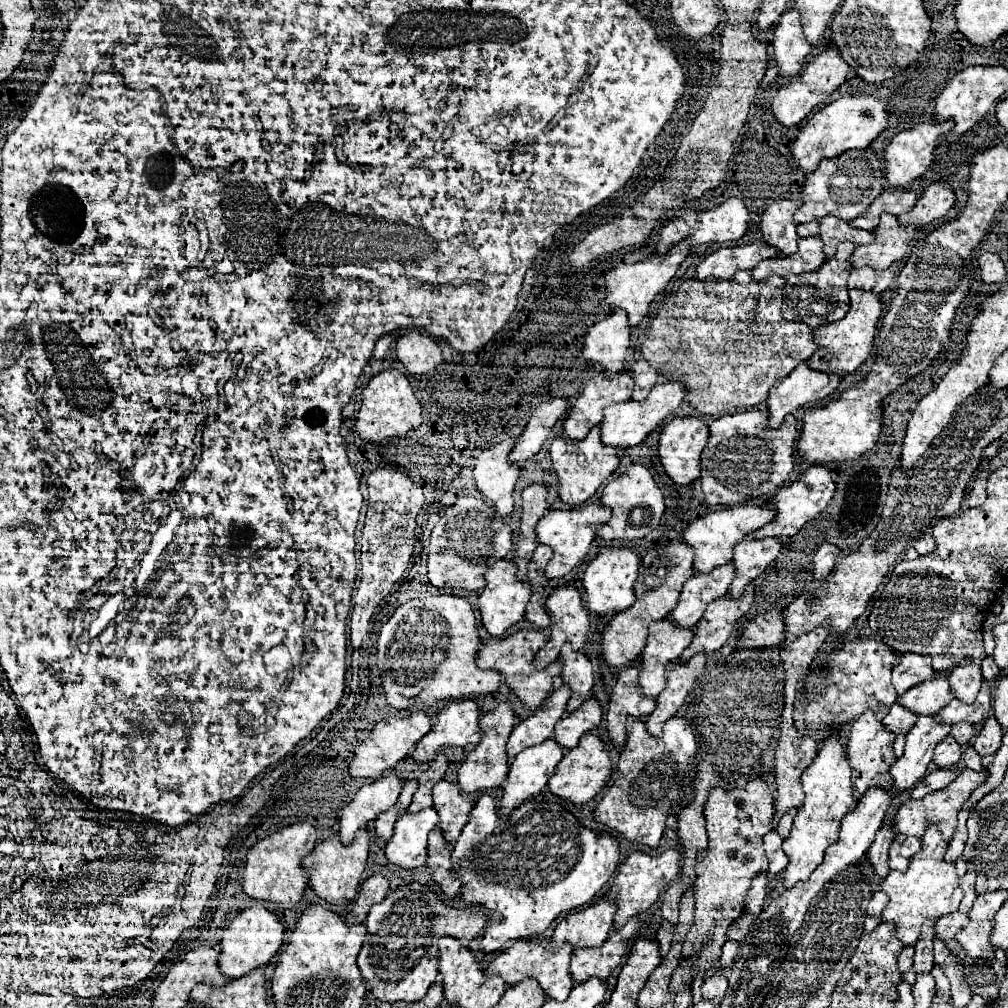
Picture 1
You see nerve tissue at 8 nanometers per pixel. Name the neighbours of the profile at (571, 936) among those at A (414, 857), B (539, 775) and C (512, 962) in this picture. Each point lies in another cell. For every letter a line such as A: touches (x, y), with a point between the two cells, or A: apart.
A: apart
B: apart
C: touches (561, 944)

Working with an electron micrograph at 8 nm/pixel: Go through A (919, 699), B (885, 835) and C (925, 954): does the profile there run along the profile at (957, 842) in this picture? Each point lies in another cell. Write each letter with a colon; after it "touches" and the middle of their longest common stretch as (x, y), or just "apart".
A: apart
B: apart
C: apart

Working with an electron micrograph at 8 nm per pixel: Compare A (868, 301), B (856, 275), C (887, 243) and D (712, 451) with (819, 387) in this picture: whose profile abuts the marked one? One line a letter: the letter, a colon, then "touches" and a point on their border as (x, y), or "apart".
A: touches (823, 371)
B: apart
C: apart
D: touches (767, 419)

